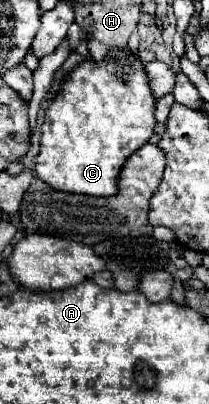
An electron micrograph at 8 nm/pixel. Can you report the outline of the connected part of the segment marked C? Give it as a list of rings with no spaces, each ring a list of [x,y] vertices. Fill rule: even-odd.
[[[128,48],[108,52],[102,64],[82,62],[70,72],[60,94],[46,110],[36,176],[60,192],[114,196],[126,160],[154,134],[154,104],[144,66]]]

